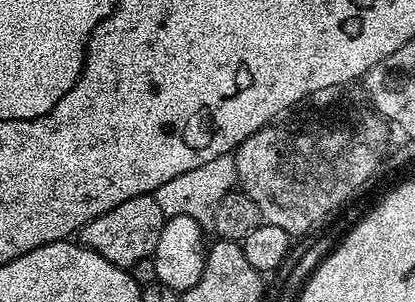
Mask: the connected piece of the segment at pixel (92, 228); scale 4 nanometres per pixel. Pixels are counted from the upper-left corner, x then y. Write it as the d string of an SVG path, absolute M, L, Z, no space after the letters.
M156 195L127 198L127 202L119 202L119 206L99 214L99 218L82 226L79 240L86 248L95 250L95 254L107 258L107 262L129 270L140 259L152 257L166 219L163 210L159 210Z

